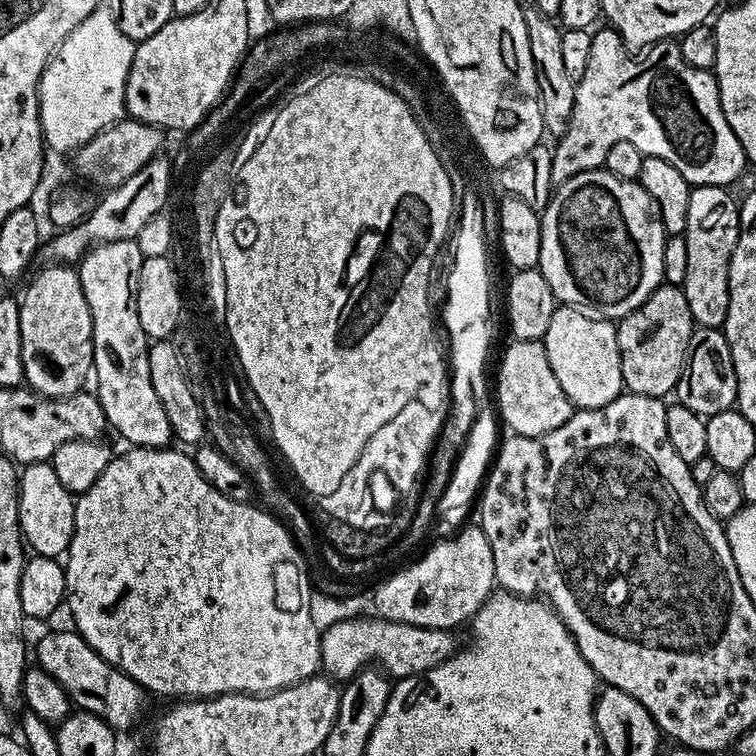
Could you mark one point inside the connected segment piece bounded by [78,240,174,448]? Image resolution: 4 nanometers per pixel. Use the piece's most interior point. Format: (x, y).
(109, 274)

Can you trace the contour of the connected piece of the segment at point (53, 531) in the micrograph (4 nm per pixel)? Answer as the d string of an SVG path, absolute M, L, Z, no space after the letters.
M51 463L29 464L19 473L20 477L20 530L27 547L35 555L60 558L72 544L76 525L76 500L73 493L58 482Z

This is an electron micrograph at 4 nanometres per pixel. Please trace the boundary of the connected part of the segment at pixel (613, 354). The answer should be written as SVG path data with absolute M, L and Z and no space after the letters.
M558 306L542 343L546 358L550 358L550 370L554 370L554 378L558 378L558 386L566 390L577 409L601 408L625 391L613 321L589 314L583 308Z

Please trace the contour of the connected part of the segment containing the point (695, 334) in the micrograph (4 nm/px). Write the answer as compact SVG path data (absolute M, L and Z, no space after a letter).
M693 327L688 357L676 383L674 396L682 406L686 406L686 410L694 410L694 414L705 418L729 411L735 405L734 358L730 358L730 346L721 329Z

